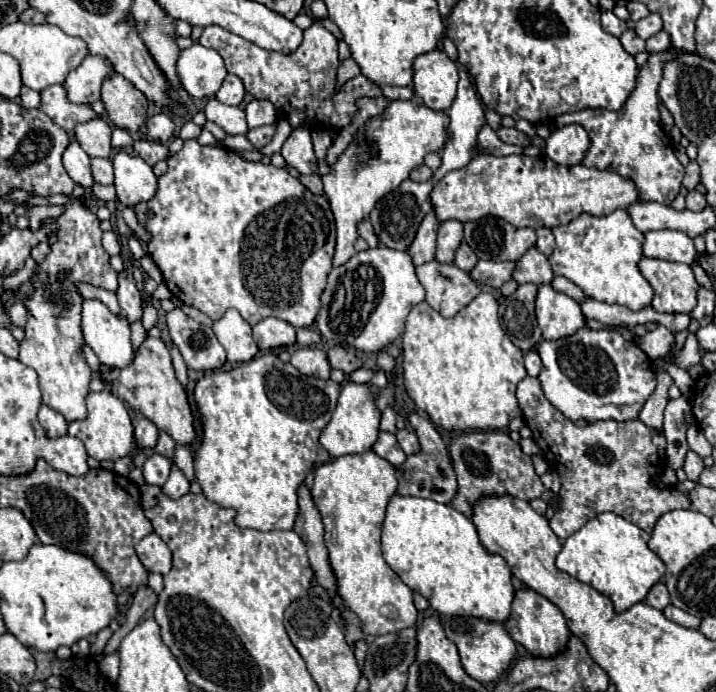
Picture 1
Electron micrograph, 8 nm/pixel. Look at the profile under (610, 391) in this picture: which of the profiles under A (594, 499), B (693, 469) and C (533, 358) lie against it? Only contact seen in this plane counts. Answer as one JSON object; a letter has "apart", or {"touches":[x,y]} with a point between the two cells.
{"A":{"touches":[551,402]},"B":"apart","C":{"touches":[541,361]}}

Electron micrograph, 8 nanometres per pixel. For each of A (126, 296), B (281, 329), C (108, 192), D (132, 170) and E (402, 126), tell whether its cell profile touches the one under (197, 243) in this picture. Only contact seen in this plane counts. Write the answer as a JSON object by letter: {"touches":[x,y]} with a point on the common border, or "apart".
{"A":"apart","B":{"touches":[277,318]},"C":"apart","D":{"touches":[151,197]},"E":{"touches":[335,228]}}

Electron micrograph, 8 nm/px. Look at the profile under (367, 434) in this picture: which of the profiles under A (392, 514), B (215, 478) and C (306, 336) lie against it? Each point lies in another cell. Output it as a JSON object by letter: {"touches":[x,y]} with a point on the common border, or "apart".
{"A":"apart","B":{"touches":[326,424]},"C":"apart"}

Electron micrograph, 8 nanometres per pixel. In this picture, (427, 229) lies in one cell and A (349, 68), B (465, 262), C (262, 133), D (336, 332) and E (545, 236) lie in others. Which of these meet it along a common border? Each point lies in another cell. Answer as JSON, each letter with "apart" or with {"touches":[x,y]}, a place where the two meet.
{"A":"apart","B":"apart","C":"apart","D":{"touches":[410,257]},"E":"apart"}

